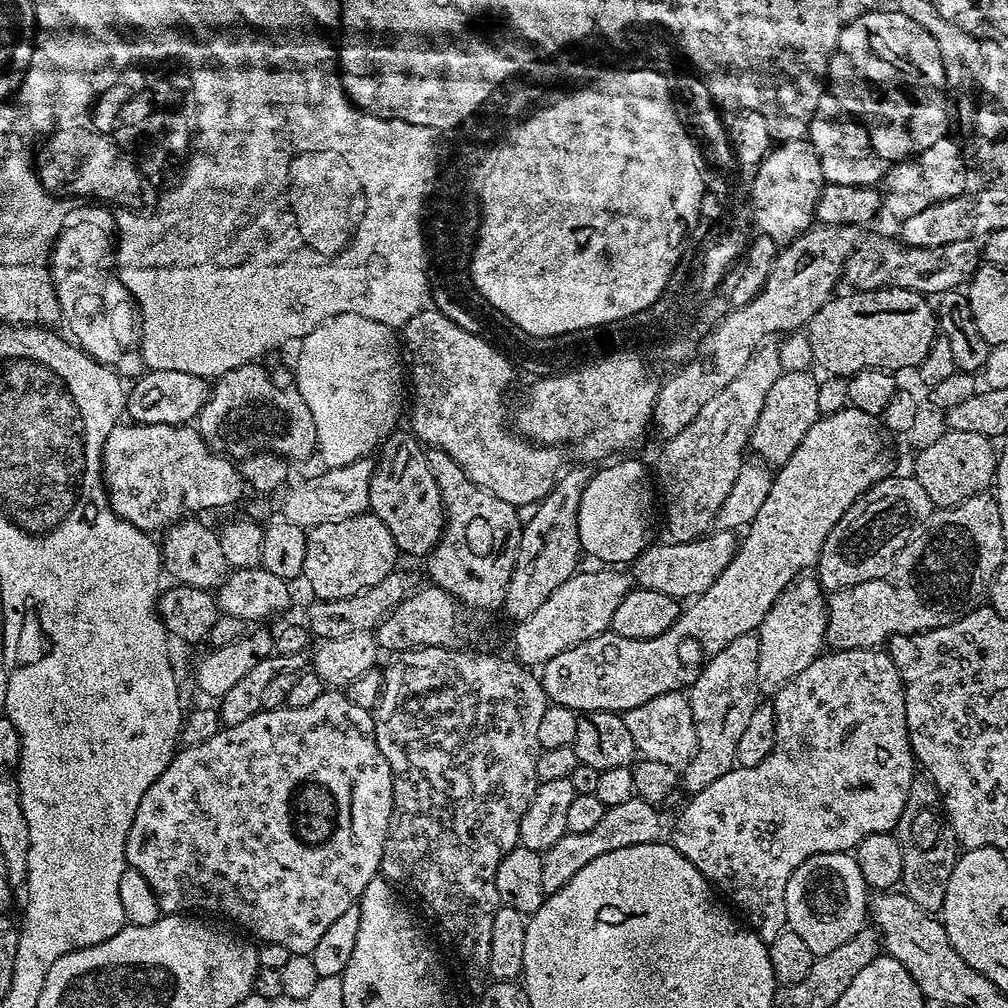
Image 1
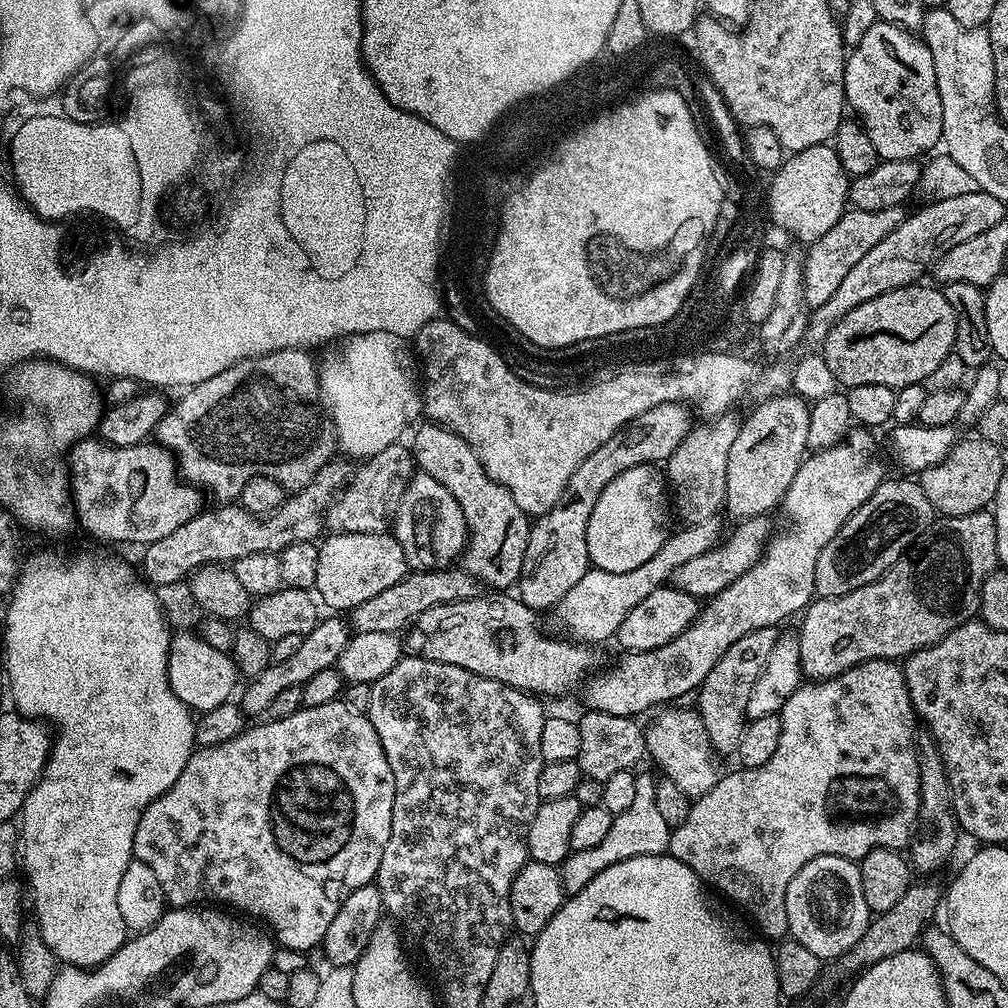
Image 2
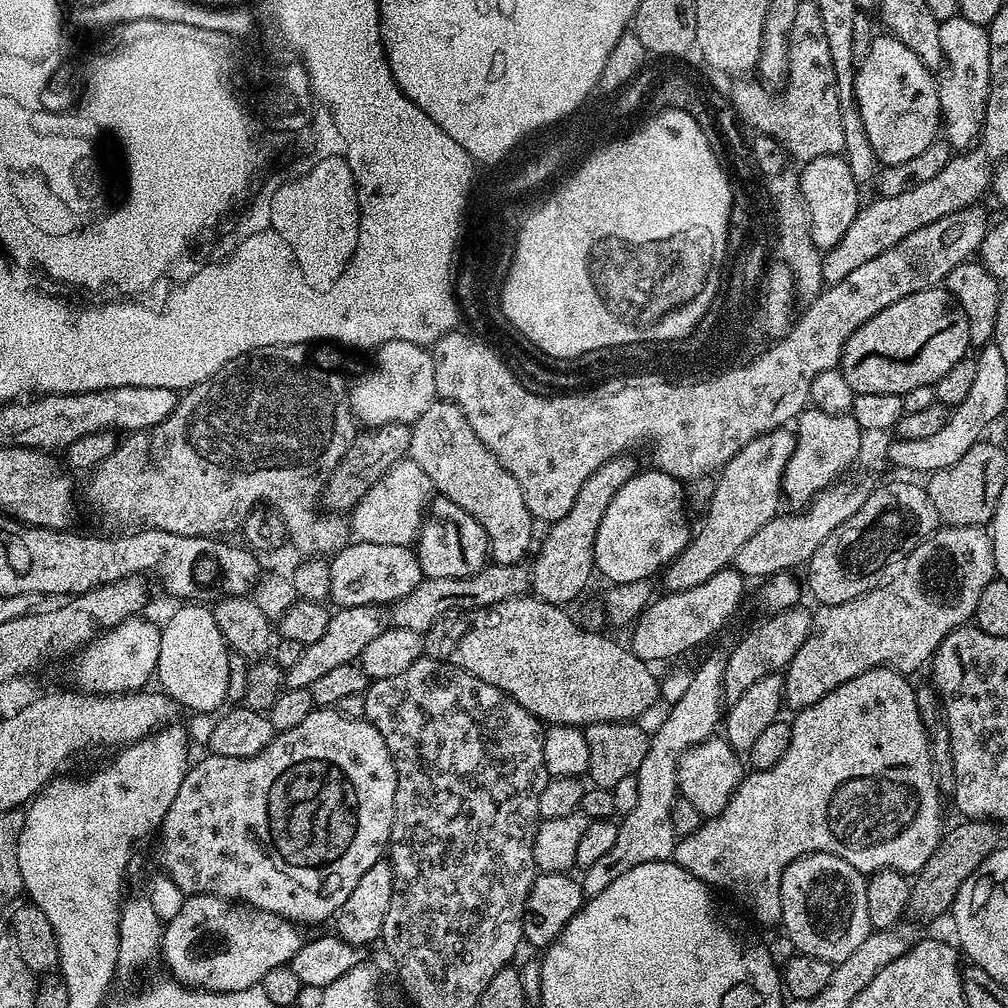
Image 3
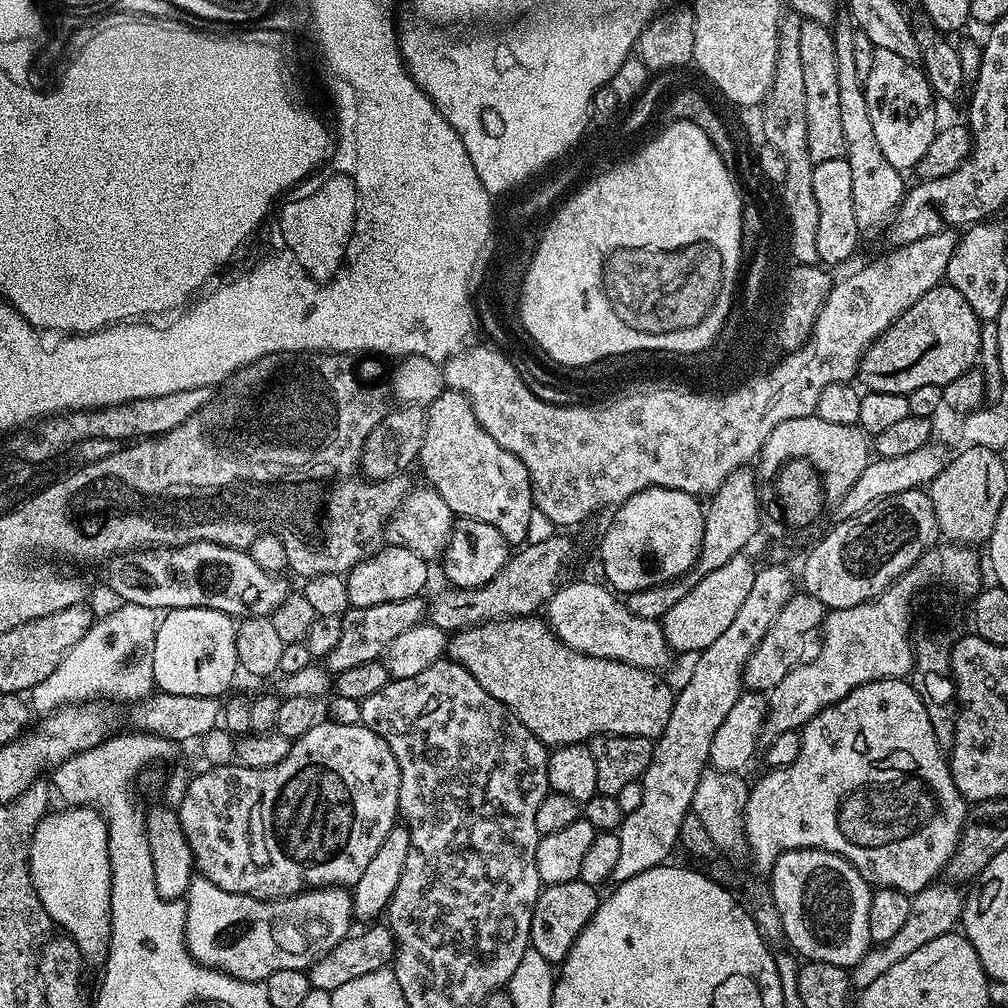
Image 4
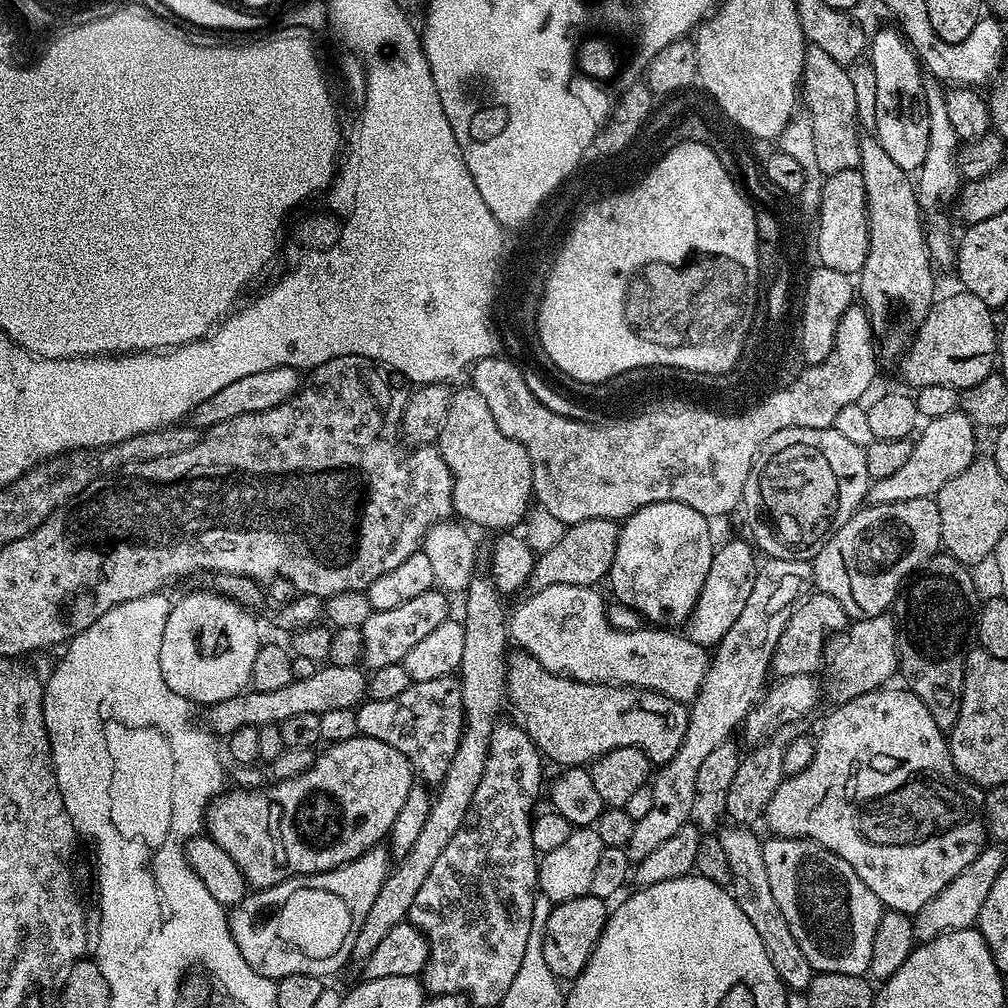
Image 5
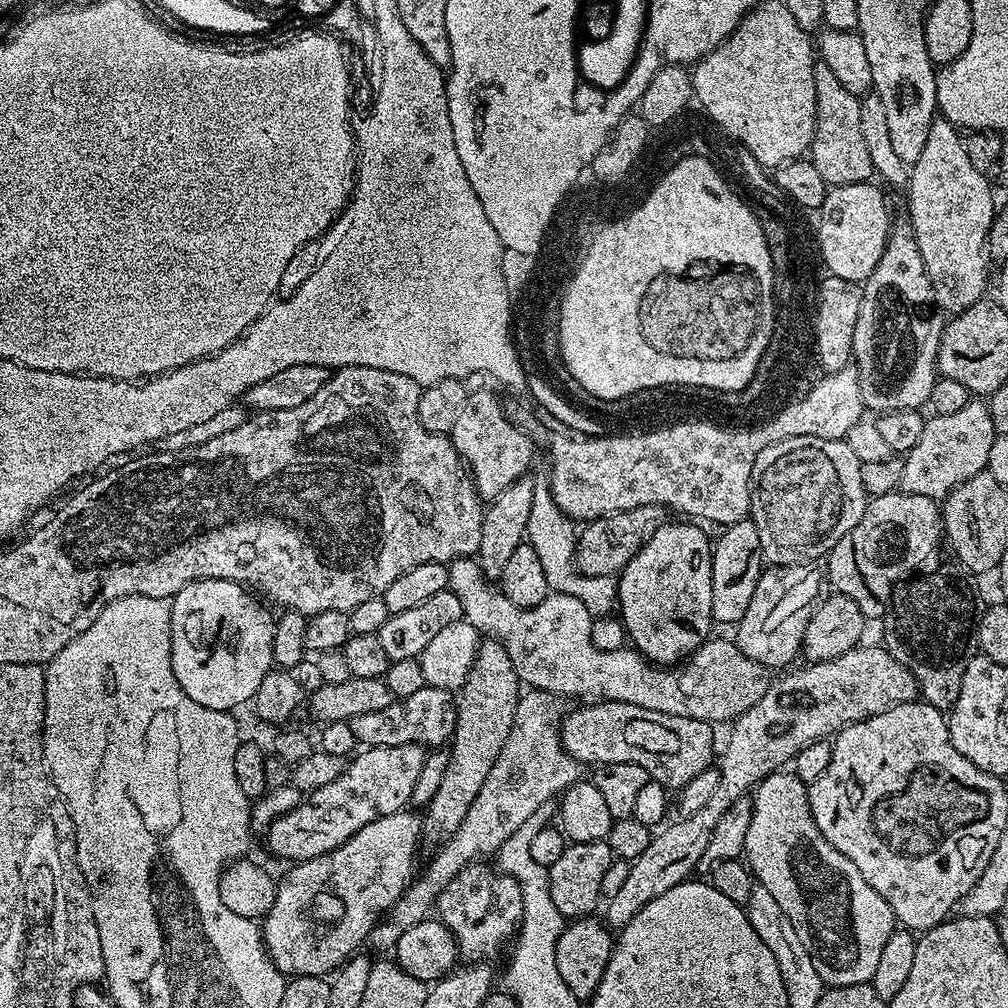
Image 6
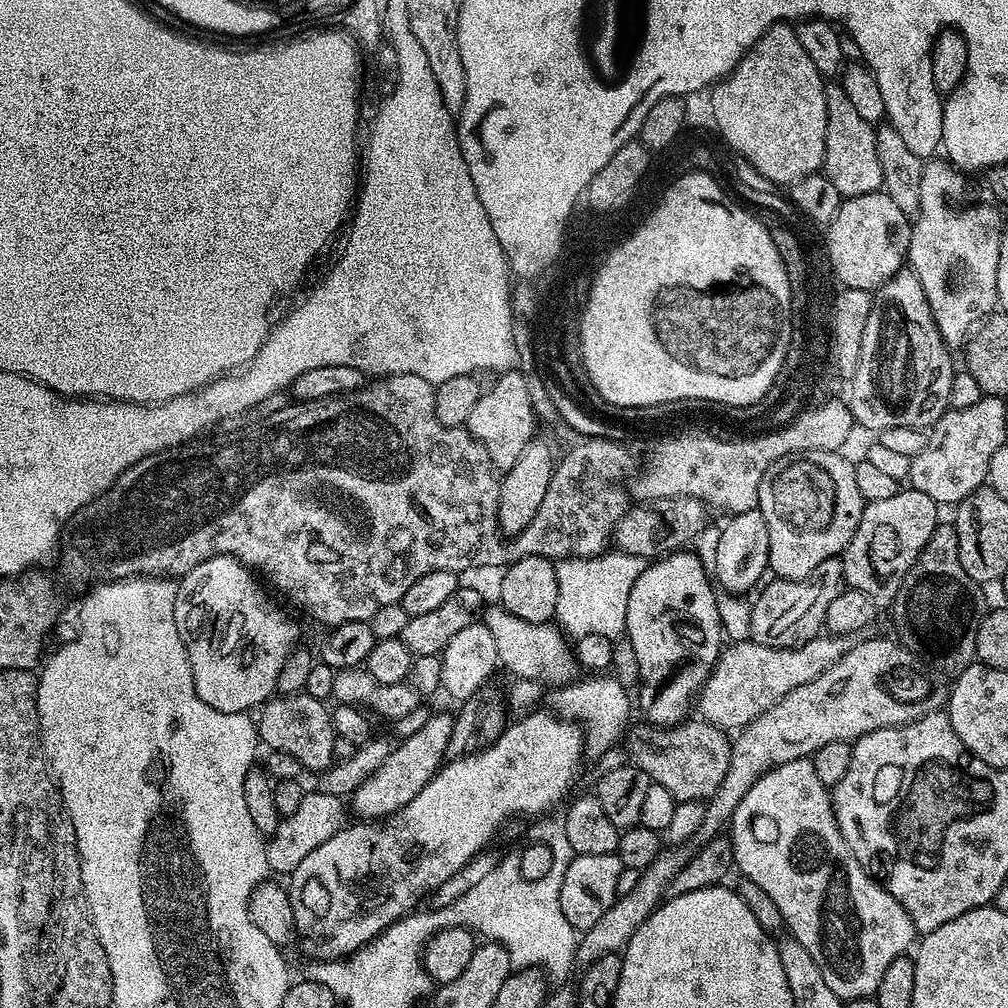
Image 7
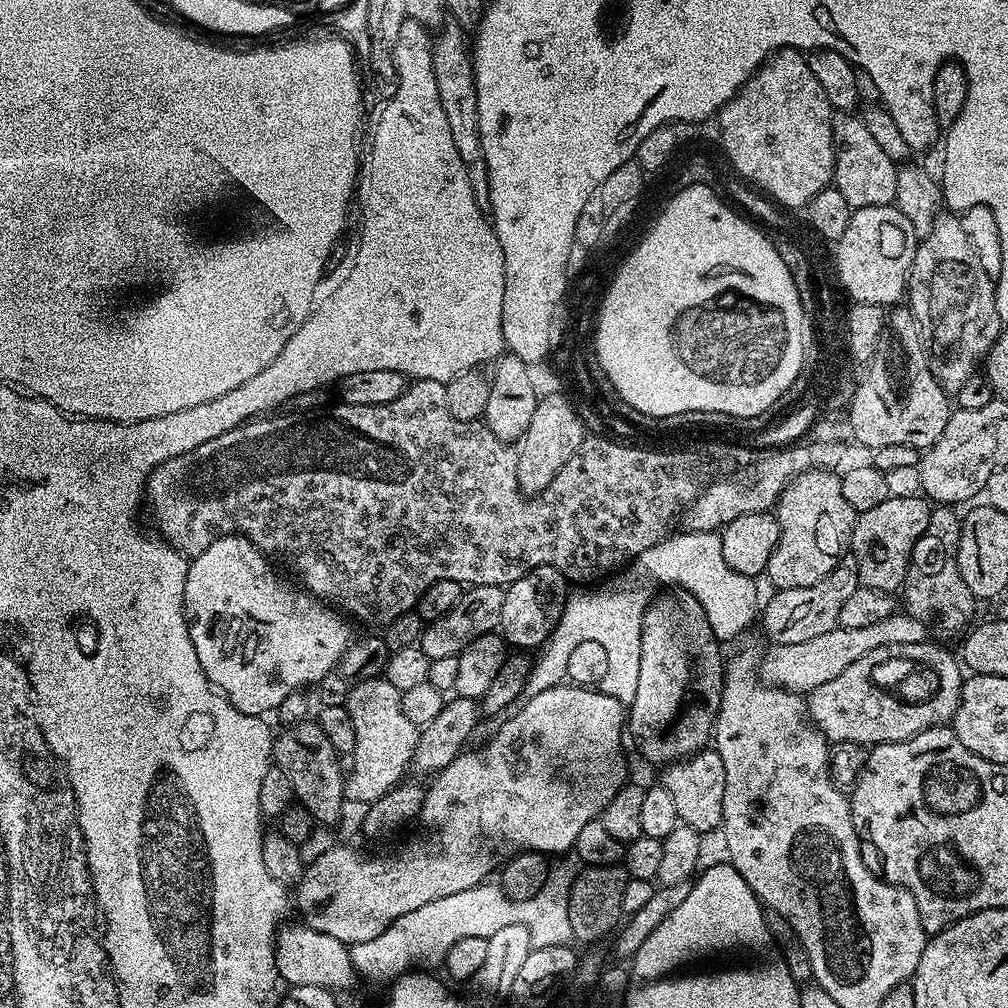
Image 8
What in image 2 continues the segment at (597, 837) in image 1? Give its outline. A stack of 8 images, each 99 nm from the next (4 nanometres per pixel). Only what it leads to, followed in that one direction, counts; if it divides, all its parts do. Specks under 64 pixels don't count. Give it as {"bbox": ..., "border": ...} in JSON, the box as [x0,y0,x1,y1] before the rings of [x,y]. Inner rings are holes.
{"bbox":[559,775,670,896],"border":[[[637,775],[634,802],[630,805],[630,810],[622,810],[622,814],[613,816],[606,838],[602,838],[602,842],[590,846],[587,850],[568,853],[563,864],[559,865],[564,891],[568,896],[578,894],[589,882],[598,878],[598,874],[602,874],[606,866],[626,862],[626,858],[659,856],[668,852],[670,829],[663,820],[662,813],[658,811],[658,801],[654,798],[655,790],[656,780],[653,777]]]}

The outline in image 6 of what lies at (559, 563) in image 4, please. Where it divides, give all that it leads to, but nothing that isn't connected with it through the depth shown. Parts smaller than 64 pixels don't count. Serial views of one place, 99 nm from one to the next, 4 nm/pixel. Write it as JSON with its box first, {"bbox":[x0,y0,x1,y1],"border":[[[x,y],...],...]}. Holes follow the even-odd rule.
{"bbox":[574,504,666,576],"border":[[[658,504],[638,506],[629,512],[614,512],[610,516],[599,516],[597,520],[587,521],[579,529],[576,538],[576,551],[574,553],[574,567],[584,576],[616,576],[628,565],[640,545],[648,538],[653,528],[665,523],[666,512]]]}

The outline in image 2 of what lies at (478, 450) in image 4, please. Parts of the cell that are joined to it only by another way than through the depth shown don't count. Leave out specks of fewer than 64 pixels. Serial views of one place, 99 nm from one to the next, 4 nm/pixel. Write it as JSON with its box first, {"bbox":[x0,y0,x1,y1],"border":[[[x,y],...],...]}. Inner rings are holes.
{"bbox":[410,422,530,589],"border":[[[435,422],[421,423],[415,431],[411,433],[411,436],[413,436],[412,440],[410,439],[415,467],[419,471],[430,474],[438,482],[442,482],[442,486],[446,486],[446,490],[450,494],[454,494],[458,506],[462,506],[462,510],[464,511],[466,526],[468,527],[468,542],[462,557],[464,571],[476,577],[477,580],[483,582],[487,587],[489,584],[492,587],[489,589],[511,589],[508,587],[511,584],[513,587],[519,581],[522,562],[526,558],[530,517],[522,510],[522,506],[518,506],[518,502],[514,500],[510,494],[510,490],[506,490],[506,486],[494,482],[494,478],[490,478],[485,474],[478,454],[458,433],[452,432],[450,429],[444,427],[443,424]]]}

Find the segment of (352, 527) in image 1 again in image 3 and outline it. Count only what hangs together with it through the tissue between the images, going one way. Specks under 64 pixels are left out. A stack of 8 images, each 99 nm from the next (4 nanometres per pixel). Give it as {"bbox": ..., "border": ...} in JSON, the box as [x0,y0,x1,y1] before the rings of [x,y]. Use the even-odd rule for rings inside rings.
{"bbox":[328,542,422,609],"border":[[[349,542],[331,557],[328,565],[330,570],[330,600],[336,603],[337,609],[350,606],[390,606],[394,601],[406,598],[418,586],[422,579],[420,559],[409,546],[382,546],[374,542]]]}

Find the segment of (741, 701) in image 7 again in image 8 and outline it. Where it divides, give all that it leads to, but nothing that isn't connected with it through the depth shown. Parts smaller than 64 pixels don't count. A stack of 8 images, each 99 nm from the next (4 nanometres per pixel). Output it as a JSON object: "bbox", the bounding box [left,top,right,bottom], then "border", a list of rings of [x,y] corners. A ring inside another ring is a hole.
{"bbox":[758,610,929,694],"border":[[[896,610],[891,616],[882,618],[882,622],[873,622],[871,626],[838,626],[826,634],[818,634],[818,638],[809,638],[807,642],[772,644],[764,660],[762,656],[759,661],[758,676],[769,688],[785,688],[788,692],[811,694],[815,688],[822,686],[822,682],[838,678],[846,666],[858,662],[858,658],[866,658],[866,654],[870,654],[870,650],[878,650],[878,646],[923,644],[929,636],[928,629],[922,622],[918,622],[918,618],[903,610]]]}

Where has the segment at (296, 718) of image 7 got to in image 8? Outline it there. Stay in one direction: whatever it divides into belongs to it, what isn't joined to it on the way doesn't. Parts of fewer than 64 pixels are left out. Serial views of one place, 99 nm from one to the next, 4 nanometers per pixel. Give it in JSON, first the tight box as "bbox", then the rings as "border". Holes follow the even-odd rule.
{"bbox":[272,722,346,826],"border":[[[301,722],[295,727],[293,727],[291,730],[284,730],[284,733],[277,735],[275,739],[273,739],[272,742],[272,758],[275,764],[275,767],[281,768],[282,770],[286,770],[286,775],[290,778],[290,782],[294,786],[294,794],[296,795],[296,800],[298,803],[306,809],[306,811],[309,812],[309,814],[312,816],[313,821],[319,822],[320,820],[322,823],[321,825],[324,826],[330,826],[326,824],[332,824],[335,825],[337,821],[340,819],[340,808],[343,801],[346,799],[344,794],[344,781],[346,779],[345,773],[342,771],[340,767],[340,756],[336,751],[334,750],[334,746],[330,746],[330,740],[326,738],[326,734],[322,734],[322,730],[320,729],[319,723],[312,722],[312,724],[308,724],[309,722]]]}

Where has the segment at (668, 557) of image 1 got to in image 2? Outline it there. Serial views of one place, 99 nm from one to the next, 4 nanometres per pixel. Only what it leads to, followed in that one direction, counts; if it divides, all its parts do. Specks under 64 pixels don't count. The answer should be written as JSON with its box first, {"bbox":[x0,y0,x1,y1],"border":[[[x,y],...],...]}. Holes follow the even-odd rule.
{"bbox":[671,515,774,598],"border":[[[767,515],[741,519],[737,523],[740,525],[732,533],[729,531],[723,542],[706,554],[698,554],[698,558],[690,558],[690,562],[682,562],[672,574],[671,587],[697,598],[717,596],[722,590],[726,590],[726,586],[730,586],[734,578],[742,578],[742,574],[746,574],[746,570],[750,570],[750,566],[754,566],[754,562],[758,562],[764,555],[764,549],[774,531],[774,525],[768,519]]]}

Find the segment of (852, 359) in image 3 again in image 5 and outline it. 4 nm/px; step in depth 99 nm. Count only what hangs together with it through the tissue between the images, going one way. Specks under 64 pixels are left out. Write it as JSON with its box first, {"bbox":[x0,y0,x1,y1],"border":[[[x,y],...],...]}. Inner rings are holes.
{"bbox":[899,290,998,390],"border":[[[956,290],[945,300],[937,299],[928,312],[926,322],[922,322],[916,332],[916,339],[899,361],[900,372],[909,384],[907,387],[915,390],[922,386],[954,386],[963,390],[982,382],[998,364],[998,320],[992,316],[995,316],[993,309],[988,308],[982,298],[974,298],[974,294],[963,290]]]}

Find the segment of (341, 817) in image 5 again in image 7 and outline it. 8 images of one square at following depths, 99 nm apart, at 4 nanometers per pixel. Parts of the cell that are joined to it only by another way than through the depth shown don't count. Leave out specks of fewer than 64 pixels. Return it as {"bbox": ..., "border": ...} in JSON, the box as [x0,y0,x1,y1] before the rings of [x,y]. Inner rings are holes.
{"bbox":[350,711,452,818],"border":[[[451,711],[429,715],[428,721],[414,730],[414,734],[403,737],[399,741],[401,744],[389,751],[384,764],[356,787],[350,797],[351,811],[353,808],[360,818],[387,818],[398,809],[405,808],[418,790],[422,790],[422,786],[426,786],[426,782],[433,780],[440,771],[445,761],[446,742],[450,742],[452,717]]]}

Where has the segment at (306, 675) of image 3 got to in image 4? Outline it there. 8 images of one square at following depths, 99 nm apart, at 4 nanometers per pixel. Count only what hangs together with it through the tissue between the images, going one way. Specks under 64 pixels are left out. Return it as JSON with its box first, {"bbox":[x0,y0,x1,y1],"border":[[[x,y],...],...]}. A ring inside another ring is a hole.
{"bbox":[326,595,426,674],"border":[[[423,595],[406,598],[398,602],[378,602],[378,606],[365,608],[349,607],[342,617],[344,629],[338,646],[326,658],[329,673],[335,674],[342,670],[350,670],[350,666],[362,666],[364,662],[380,660],[394,642],[394,638],[406,634],[414,626],[418,626],[426,616],[426,600]]]}

